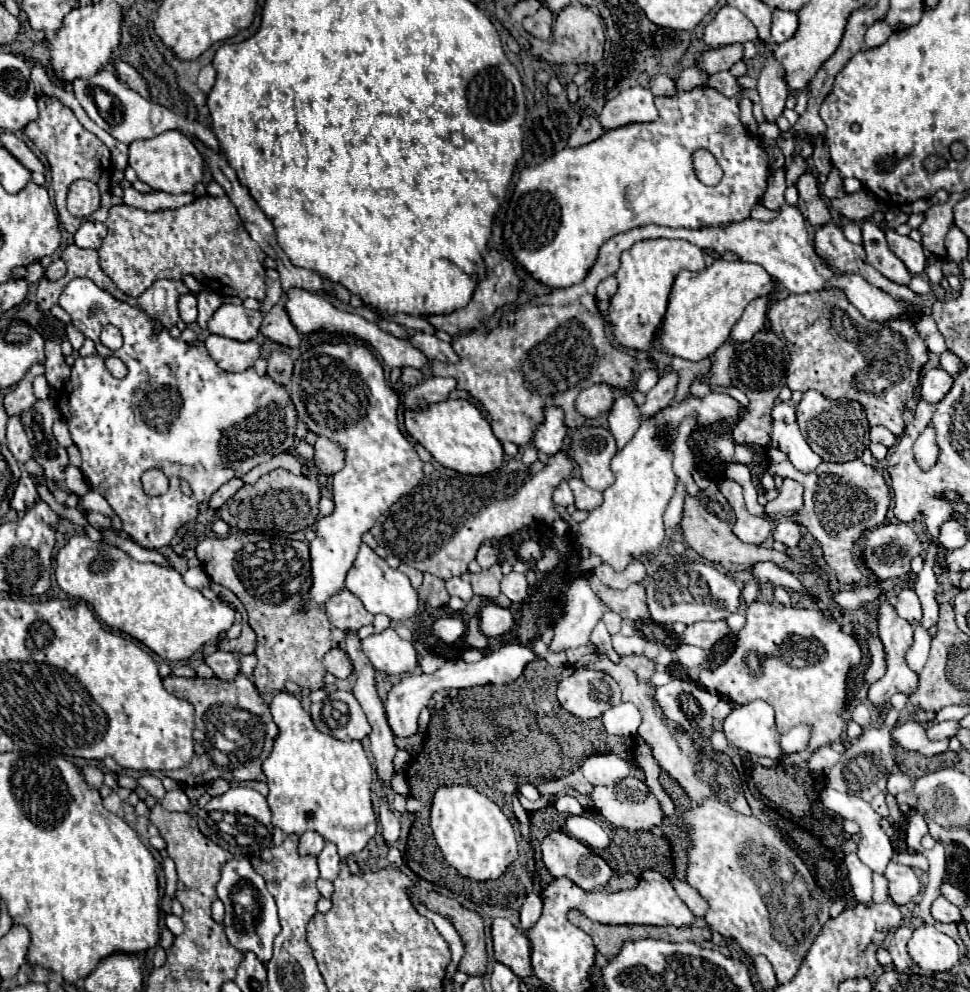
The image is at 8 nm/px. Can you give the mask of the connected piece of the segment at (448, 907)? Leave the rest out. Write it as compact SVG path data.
M429 892L425 906L431 912L437 912L453 922L463 944L465 956L459 962L459 970L469 976L483 976L487 972L487 952L485 952L485 930L483 918L477 912L463 908L457 900L447 898L439 892Z

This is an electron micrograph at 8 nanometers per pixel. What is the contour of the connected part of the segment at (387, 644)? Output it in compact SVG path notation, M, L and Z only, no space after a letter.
M393 628L367 636L363 640L363 652L377 670L391 676L413 672L417 666L417 652L413 644L399 638Z

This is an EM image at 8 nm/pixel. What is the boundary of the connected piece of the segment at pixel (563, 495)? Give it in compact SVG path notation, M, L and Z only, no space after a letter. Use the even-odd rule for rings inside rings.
M565 480L555 488L555 492L553 492L553 502L559 504L559 506L569 506L569 504L573 504L573 492L571 492L571 488L569 488L569 484L567 484Z

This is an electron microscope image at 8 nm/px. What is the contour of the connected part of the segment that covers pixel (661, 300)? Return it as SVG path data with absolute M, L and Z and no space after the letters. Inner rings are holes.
M671 238L641 240L621 254L621 266L615 272L619 288L611 298L609 306L613 334L621 346L647 350L653 344L653 334L659 328L667 308L667 296L671 292L671 284L679 274L679 270L687 268L691 272L701 272L705 268L703 250L687 240L671 240Z

